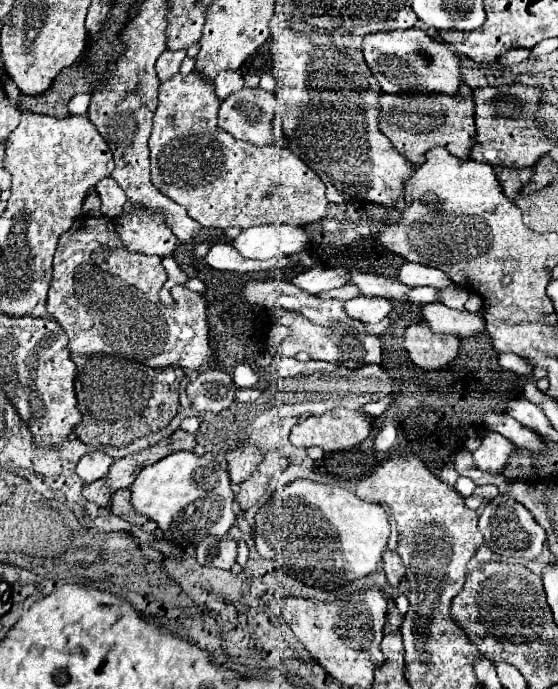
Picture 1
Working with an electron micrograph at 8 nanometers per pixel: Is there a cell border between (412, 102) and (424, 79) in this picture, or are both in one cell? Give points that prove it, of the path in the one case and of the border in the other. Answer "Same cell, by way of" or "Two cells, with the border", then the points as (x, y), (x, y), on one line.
Two cells, with the border (383, 93), (399, 95), (408, 92), (439, 92), (453, 96), (456, 92), (458, 92), (458, 88), (460, 88), (460, 86), (463, 83)

